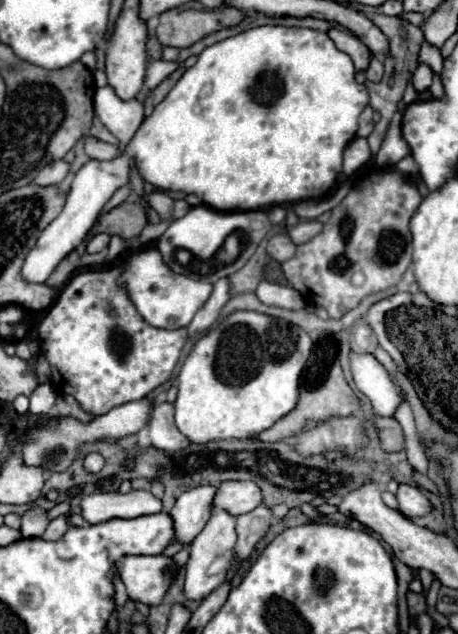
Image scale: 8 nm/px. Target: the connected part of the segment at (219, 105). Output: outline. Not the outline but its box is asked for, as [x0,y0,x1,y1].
[23,26,369,282]

